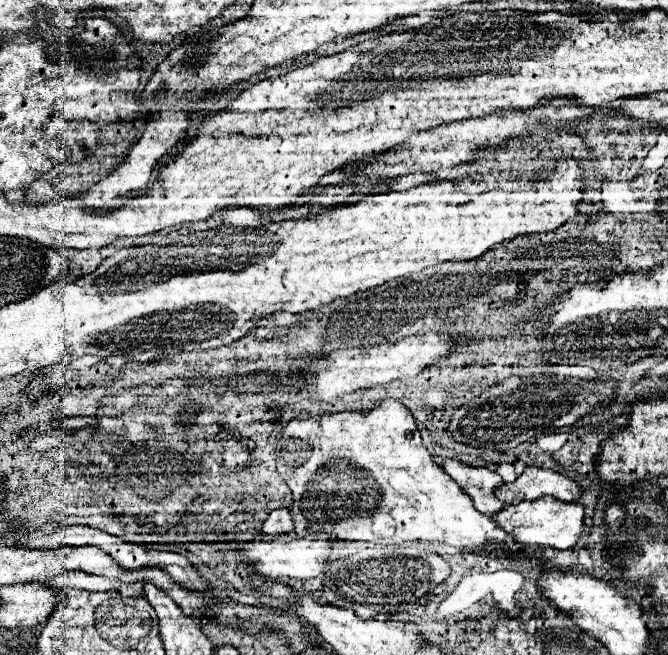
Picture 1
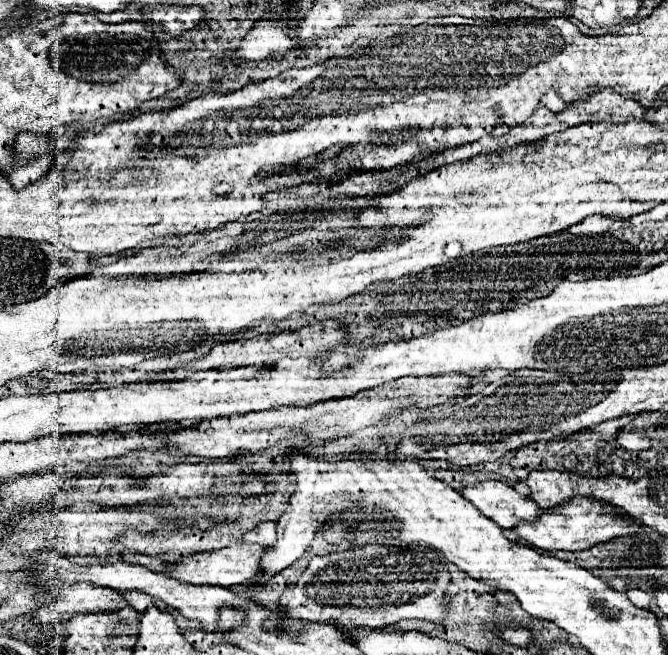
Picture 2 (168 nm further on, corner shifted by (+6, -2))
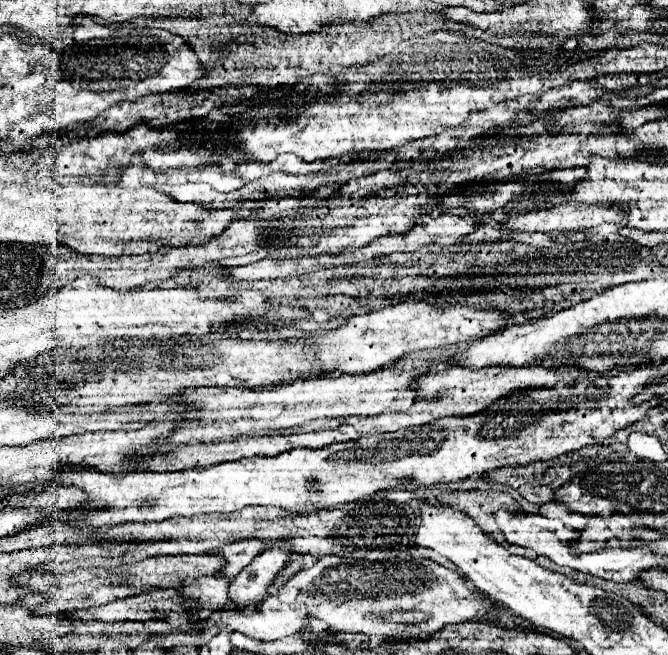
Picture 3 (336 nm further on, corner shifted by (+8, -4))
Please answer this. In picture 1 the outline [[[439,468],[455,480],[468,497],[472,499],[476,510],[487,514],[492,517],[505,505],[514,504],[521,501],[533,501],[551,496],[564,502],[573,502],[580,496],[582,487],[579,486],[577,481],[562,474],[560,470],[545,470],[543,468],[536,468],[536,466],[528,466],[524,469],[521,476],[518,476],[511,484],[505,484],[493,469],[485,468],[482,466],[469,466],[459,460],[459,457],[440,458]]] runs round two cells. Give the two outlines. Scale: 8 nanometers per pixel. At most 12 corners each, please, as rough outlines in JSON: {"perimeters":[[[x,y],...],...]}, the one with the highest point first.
{"perimeters":[[[455,456],[439,468],[460,484],[479,512],[505,507],[495,489],[505,482],[493,469]],[[528,466],[495,489],[505,505],[551,496],[573,502],[582,487],[560,470]]]}

